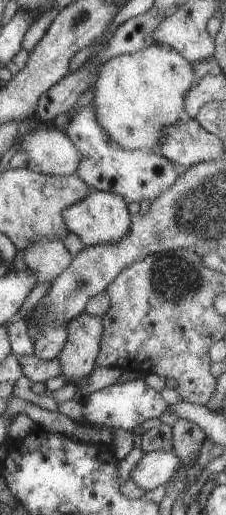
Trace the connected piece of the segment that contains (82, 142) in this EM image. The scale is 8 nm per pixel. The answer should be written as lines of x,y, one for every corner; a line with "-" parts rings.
95,85
81,95
75,107
77,109
76,115
74,118
69,119
65,134
70,137
72,143
80,152
80,167
74,174
78,174
80,179
83,179
90,187
124,196
128,203
136,202
139,204
142,201
146,201
146,199
153,203
158,196
170,189
181,177
181,174
174,167
174,162
165,158
162,154
149,154
142,150
127,150
111,139
111,136
107,134
107,131
99,121
95,103

